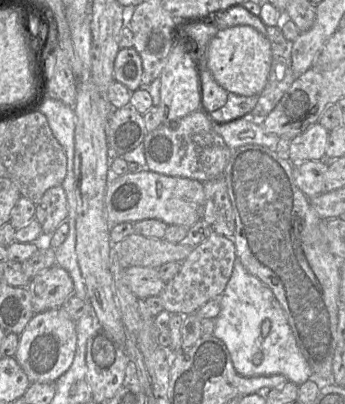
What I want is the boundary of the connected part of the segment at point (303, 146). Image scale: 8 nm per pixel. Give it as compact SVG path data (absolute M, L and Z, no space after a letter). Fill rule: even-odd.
M315 123L294 137L289 147L292 164L324 160L329 132L320 123Z

